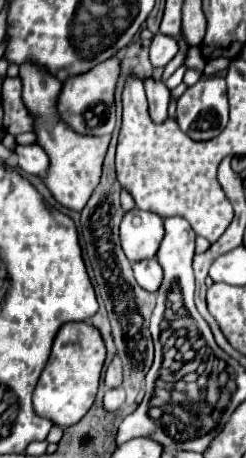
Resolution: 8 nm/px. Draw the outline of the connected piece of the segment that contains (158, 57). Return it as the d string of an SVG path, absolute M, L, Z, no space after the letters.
M157 33L151 41L151 65L153 67L165 67L179 51L179 45L173 37Z

